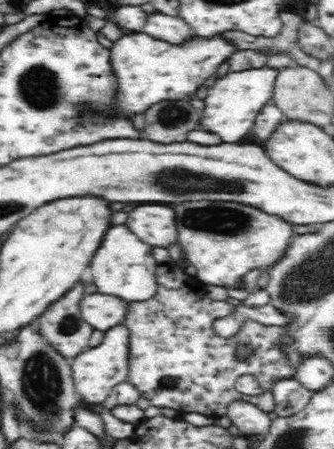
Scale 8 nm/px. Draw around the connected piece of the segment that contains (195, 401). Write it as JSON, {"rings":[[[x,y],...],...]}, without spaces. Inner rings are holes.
{"rings":[[[159,264],[156,278],[158,294],[147,303],[127,305],[124,312],[124,320],[121,324],[126,325],[130,331],[128,374],[125,382],[134,387],[142,398],[149,400],[150,406],[161,409],[172,408],[178,412],[179,417],[190,412],[209,417],[224,416],[226,405],[236,399],[247,400],[267,413],[273,411],[275,402],[272,396],[272,384],[280,379],[291,378],[295,373],[281,362],[281,348],[278,348],[281,327],[264,326],[250,321],[236,336],[231,339],[222,338],[212,329],[214,322],[228,316],[234,304],[210,299],[206,292],[206,284],[196,276],[188,275],[184,268],[181,269],[175,264]],[[246,375],[255,376],[258,379],[260,394],[247,395],[236,388],[237,380]]]}

